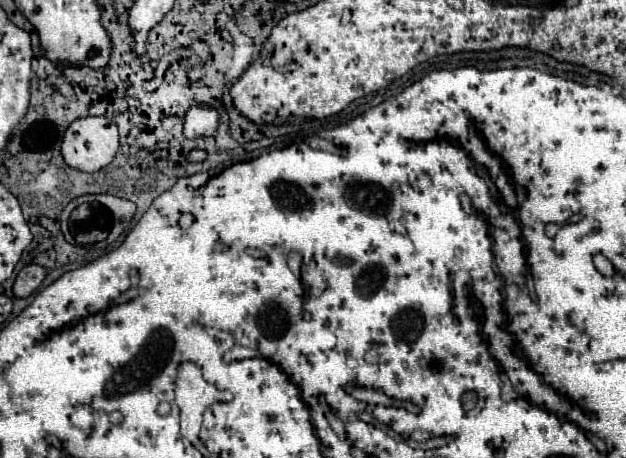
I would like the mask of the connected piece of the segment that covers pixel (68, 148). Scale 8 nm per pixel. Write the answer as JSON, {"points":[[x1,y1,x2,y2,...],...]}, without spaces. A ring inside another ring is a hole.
{"points":[[102,116,74,120,62,140,64,162,82,172,96,172,108,166,118,152,118,128]]}

